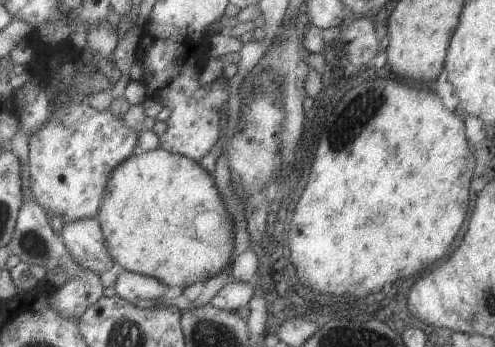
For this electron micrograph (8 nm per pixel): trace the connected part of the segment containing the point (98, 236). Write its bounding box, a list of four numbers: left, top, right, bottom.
[62,218,118,274]

